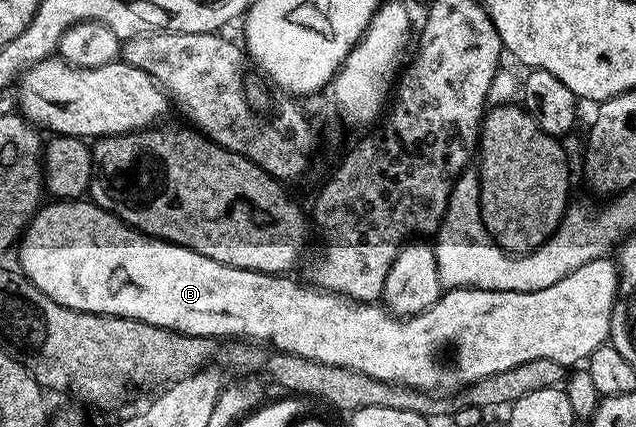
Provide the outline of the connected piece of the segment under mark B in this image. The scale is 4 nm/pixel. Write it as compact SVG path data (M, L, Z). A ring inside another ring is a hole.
M53 200L42 205L34 214L29 225L25 227L17 250L17 262L20 273L24 274L30 282L39 288L55 304L63 304L63 308L75 308L79 312L91 312L92 314L110 314L116 318L134 318L143 324L158 326L164 330L173 330L177 334L187 334L190 338L216 338L218 340L252 340L257 344L268 344L274 351L282 354L298 354L312 362L338 366L339 368L351 369L355 372L363 372L375 380L394 382L396 386L410 386L416 390L422 390L425 394L436 394L438 396L453 396L458 392L468 391L471 384L479 380L487 380L487 376L495 376L499 372L507 372L507 368L515 368L515 364L527 364L527 360L555 360L555 364L563 364L566 368L573 368L576 362L584 363L593 355L600 346L609 342L609 329L611 328L611 316L615 304L619 300L617 283L619 281L619 267L612 257L596 258L583 268L575 268L563 280L551 284L551 288L543 288L539 292L499 292L498 290L462 290L446 289L438 302L431 304L421 314L410 314L408 316L394 316L385 309L384 305L372 302L354 302L352 298L345 298L341 294L333 294L330 290L320 289L304 281L296 282L293 276L283 274L264 274L247 268L231 268L227 264L219 264L219 260L211 260L211 256L203 256L191 248L177 246L173 242L164 242L162 238L153 238L150 234L142 234L141 231L133 229L121 218L116 218L111 212L107 212L102 206L96 206L91 200L58 201Z

